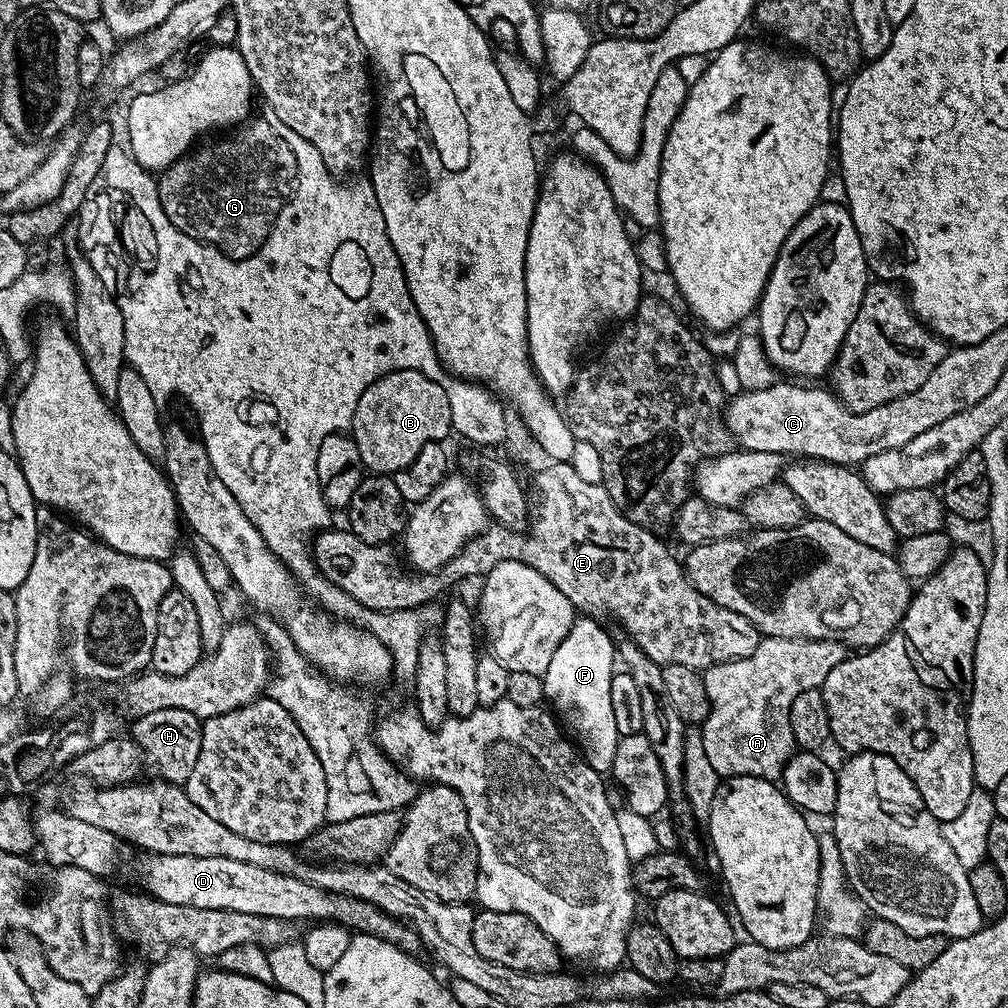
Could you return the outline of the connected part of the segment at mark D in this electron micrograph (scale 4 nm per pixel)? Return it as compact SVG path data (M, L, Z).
M44 808L34 816L39 851L44 851L45 858L52 866L78 866L78 870L90 870L90 874L101 878L109 878L119 868L130 866L135 869L136 880L144 887L141 889L146 890L147 895L174 906L234 910L242 914L293 922L337 922L357 933L365 932L382 938L409 954L415 953L416 947L421 947L422 941L415 928L397 920L395 916L387 916L370 902L362 902L353 896L342 896L337 892L327 892L296 876L262 870L262 866L238 862L234 858L194 858L143 850L136 853L126 847L119 837L110 834L110 830L90 826L90 822L82 822L82 818L74 818L69 812L56 808Z

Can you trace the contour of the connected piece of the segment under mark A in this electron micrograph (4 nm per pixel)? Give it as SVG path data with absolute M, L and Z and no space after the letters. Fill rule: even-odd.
M769 636L761 639L760 645L746 658L727 660L703 669L706 698L710 698L710 714L705 718L700 733L702 746L710 757L710 766L722 777L757 776L763 780L779 781L784 774L784 765L793 756L796 739L790 730L790 706L794 698L806 690L823 689L826 674L834 670L846 658L845 645L836 640L799 640Z

